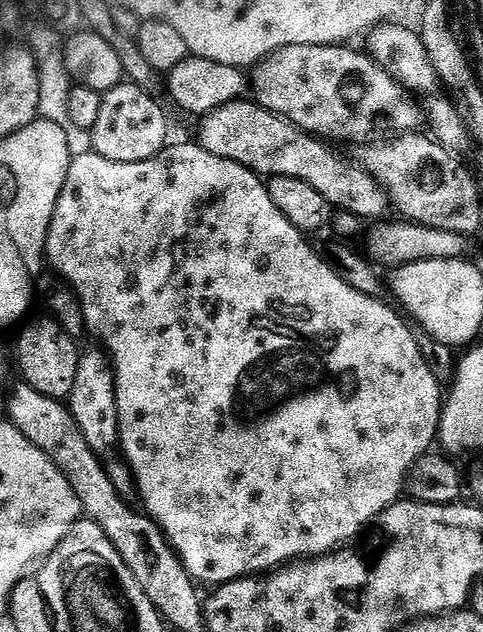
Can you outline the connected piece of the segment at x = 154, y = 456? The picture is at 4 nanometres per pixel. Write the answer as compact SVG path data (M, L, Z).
M193 143L193 145L170 144L159 155L155 155L151 159L143 159L143 163L115 163L103 159L94 152L79 155L70 160L67 179L63 183L63 191L55 203L55 215L51 219L51 227L45 244L45 256L48 264L53 264L53 269L57 272L56 276L64 279L77 292L77 298L83 307L86 330L90 334L94 333L102 341L100 344L107 350L108 356L113 362L113 374L117 384L115 395L119 407L119 427L117 430L121 432L120 452L133 472L136 492L140 499L142 497L145 500L144 512L152 517L157 526L165 532L165 538L173 546L181 562L187 567L187 571L194 581L202 586L225 585L229 581L240 581L243 577L252 577L264 574L266 571L276 570L278 567L284 566L286 563L296 562L298 559L324 557L325 554L334 552L338 547L352 542L349 541L352 537L359 536L358 538L360 538L366 532L367 527L376 522L377 516L384 509L388 509L396 501L402 500L409 480L409 468L423 454L434 448L439 437L443 408L443 385L436 381L431 373L431 368L428 367L423 355L420 354L419 347L416 346L414 330L412 328L409 330L405 326L406 318L392 304L390 304L391 306L385 305L384 300L377 300L371 295L349 287L339 277L336 268L330 265L321 253L320 255L317 254L309 246L309 241L310 238L297 230L291 223L291 219L287 219L287 215L283 215L283 211L279 211L279 207L275 207L275 203L271 203L268 184L258 174L252 173L250 169L235 163L231 159L211 155L211 151L207 151L200 143Z

